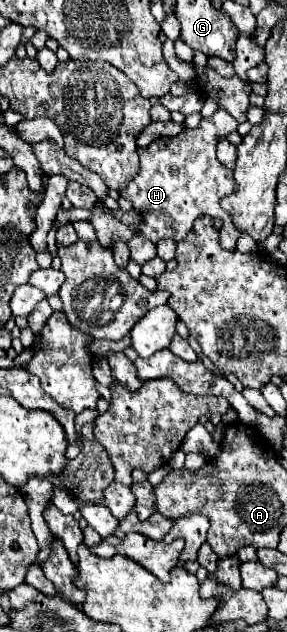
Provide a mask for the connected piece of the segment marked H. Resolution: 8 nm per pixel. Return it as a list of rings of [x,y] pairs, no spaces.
[[[218,109],[212,117],[204,117],[196,129],[184,129],[176,137],[158,137],[148,147],[138,149],[140,153],[140,171],[132,179],[132,183],[122,191],[122,197],[132,201],[134,209],[140,213],[142,223],[138,227],[124,225],[114,215],[108,215],[100,209],[92,209],[90,223],[96,229],[98,241],[104,247],[112,247],[116,237],[124,241],[132,235],[144,235],[152,243],[160,239],[176,239],[182,241],[192,229],[194,221],[202,215],[214,215],[224,221],[224,229],[220,231],[220,243],[224,249],[236,249],[236,241],[240,237],[240,229],[232,223],[228,211],[220,207],[220,199],[234,191],[232,169],[224,167],[216,159],[216,143],[220,137],[238,129],[238,121],[224,109]]]

